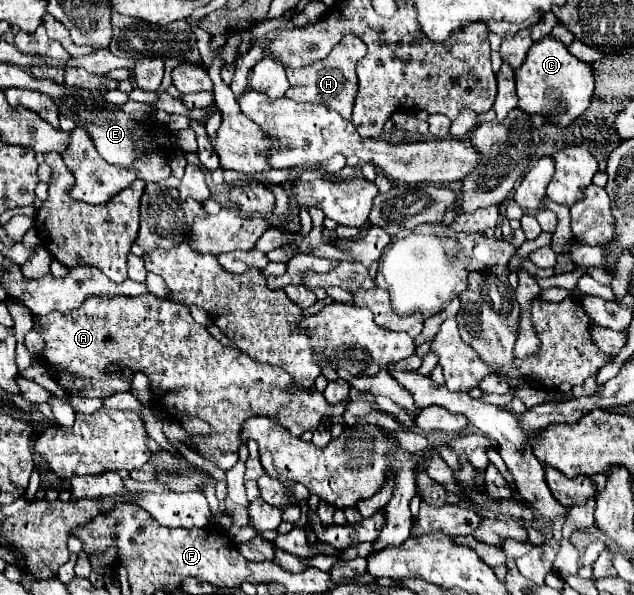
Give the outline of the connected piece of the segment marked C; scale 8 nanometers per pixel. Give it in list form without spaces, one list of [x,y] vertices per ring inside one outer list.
[[[546,37],[538,43],[532,43],[524,63],[514,71],[516,79],[516,93],[518,93],[518,107],[530,115],[542,113],[548,123],[556,127],[570,125],[576,117],[580,117],[592,99],[594,91],[594,77],[592,67],[580,59],[576,59],[560,39]]]

